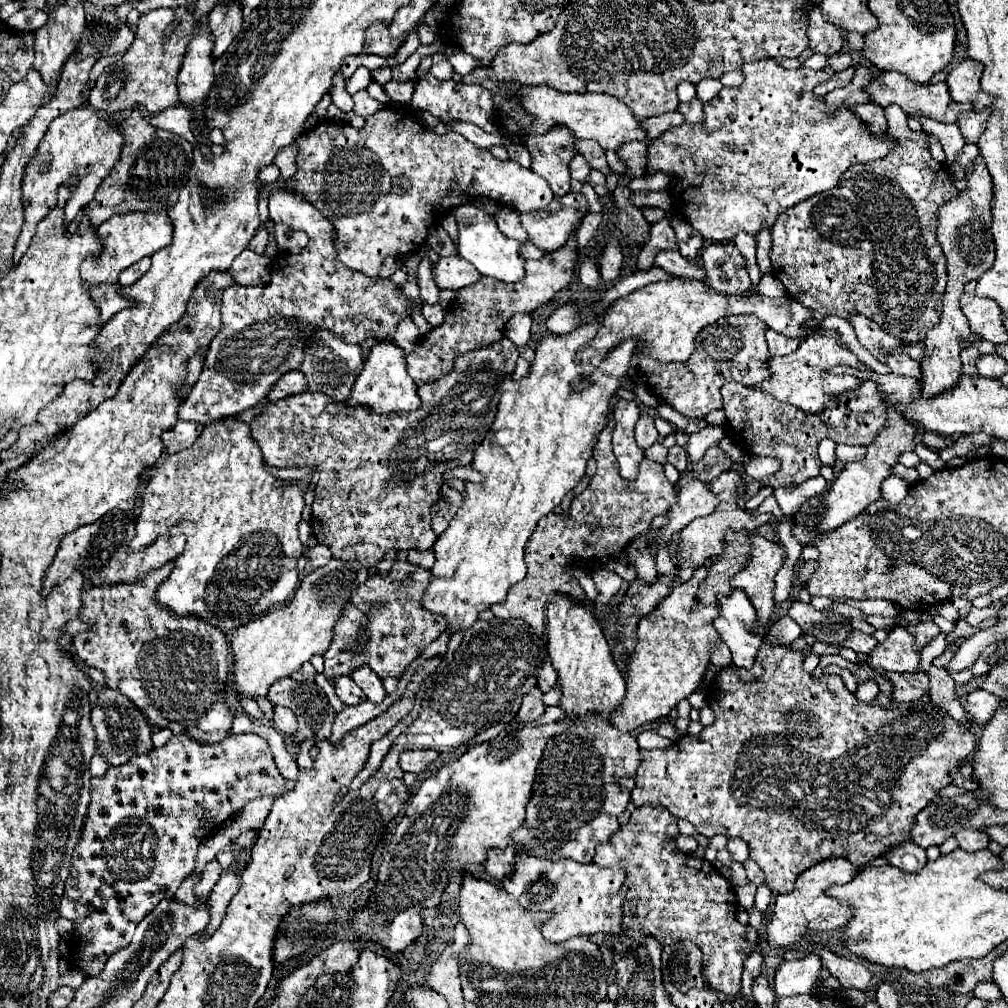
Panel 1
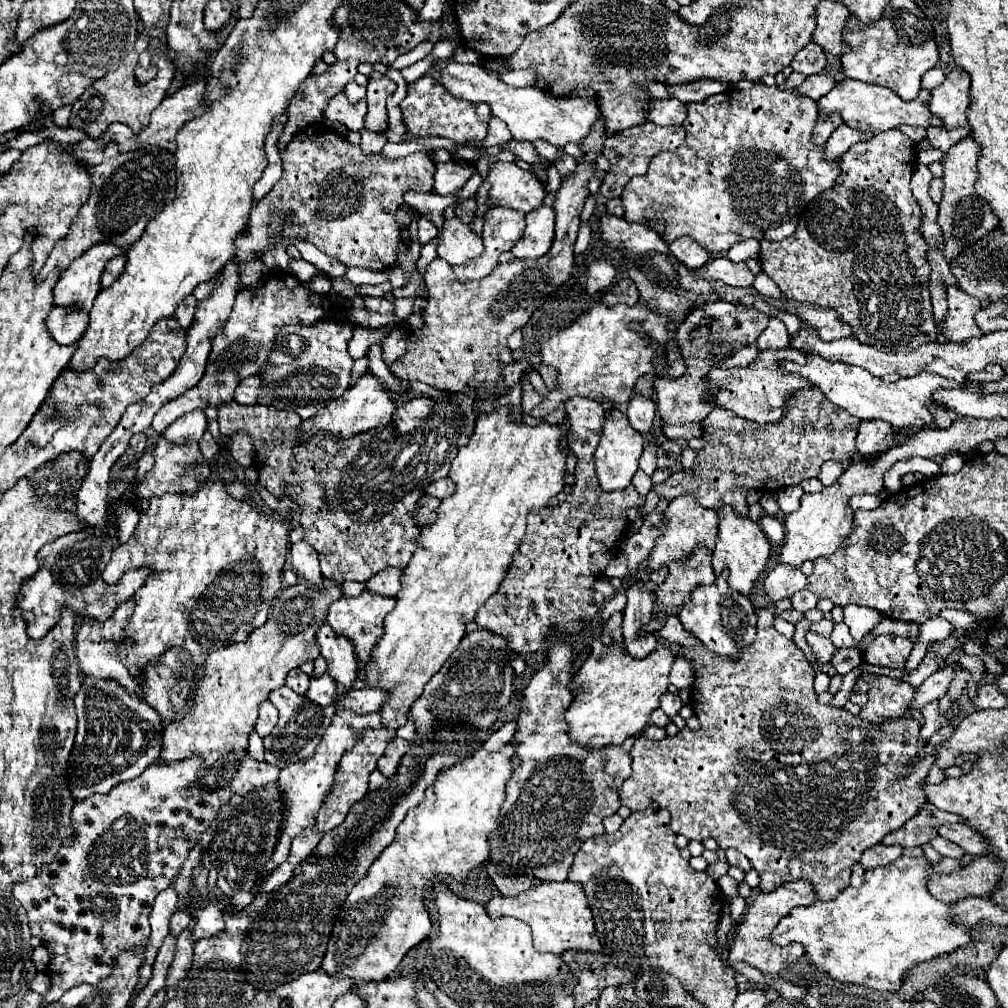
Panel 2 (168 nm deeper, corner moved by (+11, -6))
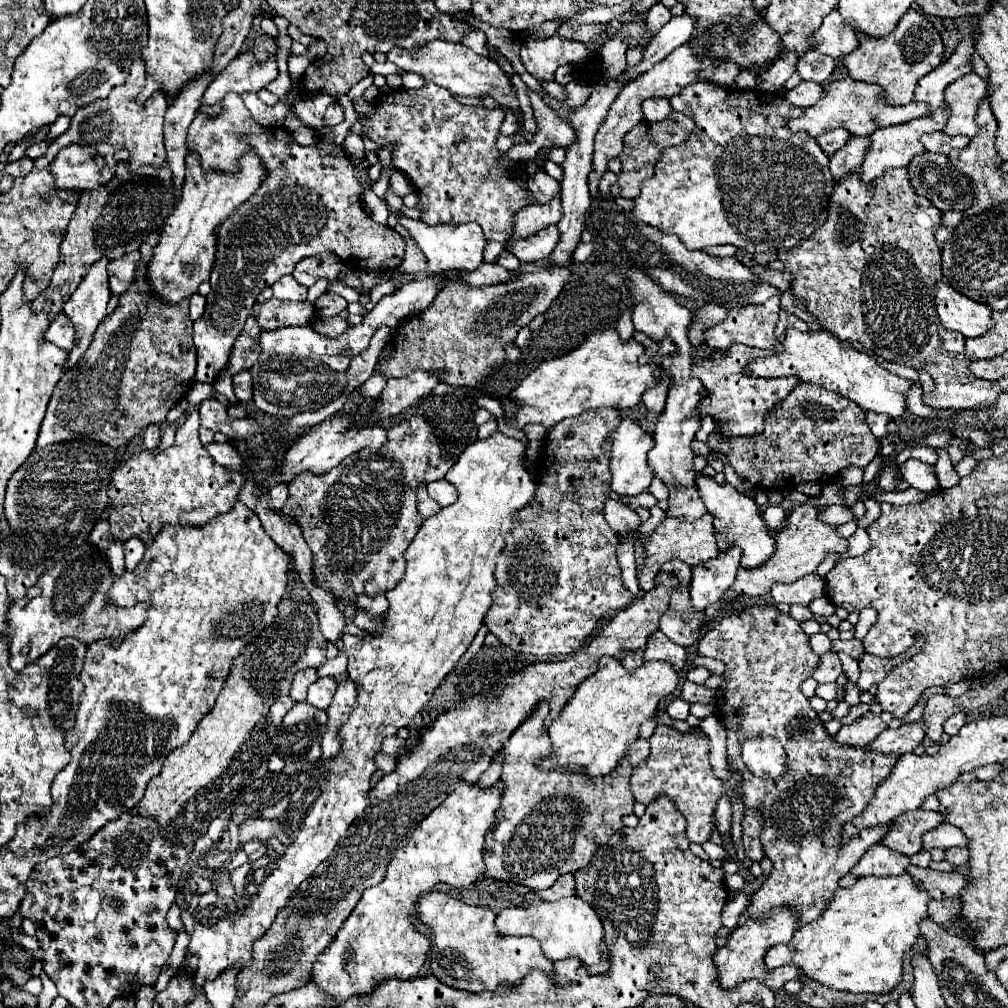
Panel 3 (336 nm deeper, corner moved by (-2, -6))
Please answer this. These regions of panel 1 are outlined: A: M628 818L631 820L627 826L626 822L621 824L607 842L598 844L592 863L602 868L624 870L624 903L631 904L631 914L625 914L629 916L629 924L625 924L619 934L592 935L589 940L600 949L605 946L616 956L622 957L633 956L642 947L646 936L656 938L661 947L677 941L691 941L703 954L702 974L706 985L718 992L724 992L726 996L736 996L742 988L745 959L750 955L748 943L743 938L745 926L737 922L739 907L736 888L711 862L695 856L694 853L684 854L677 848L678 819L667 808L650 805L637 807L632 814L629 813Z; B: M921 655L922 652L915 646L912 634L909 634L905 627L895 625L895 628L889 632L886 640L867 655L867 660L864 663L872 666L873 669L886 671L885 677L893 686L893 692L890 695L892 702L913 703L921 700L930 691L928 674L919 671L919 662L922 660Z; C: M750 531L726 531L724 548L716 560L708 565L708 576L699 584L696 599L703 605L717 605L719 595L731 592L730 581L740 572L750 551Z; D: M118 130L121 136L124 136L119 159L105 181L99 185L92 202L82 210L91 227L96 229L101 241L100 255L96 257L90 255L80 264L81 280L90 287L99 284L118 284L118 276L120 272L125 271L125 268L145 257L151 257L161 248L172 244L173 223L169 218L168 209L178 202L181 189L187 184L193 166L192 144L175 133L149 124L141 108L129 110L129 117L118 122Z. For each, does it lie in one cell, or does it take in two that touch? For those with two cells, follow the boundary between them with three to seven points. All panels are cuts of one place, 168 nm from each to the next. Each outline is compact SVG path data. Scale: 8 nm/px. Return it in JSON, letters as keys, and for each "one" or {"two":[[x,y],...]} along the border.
{"A":"one","B":{"two":[[886,671],[902,671],[918,671]]},"C":"one","D":{"two":[[167,209],[162,208],[156,212],[117,212],[96,229]]}}

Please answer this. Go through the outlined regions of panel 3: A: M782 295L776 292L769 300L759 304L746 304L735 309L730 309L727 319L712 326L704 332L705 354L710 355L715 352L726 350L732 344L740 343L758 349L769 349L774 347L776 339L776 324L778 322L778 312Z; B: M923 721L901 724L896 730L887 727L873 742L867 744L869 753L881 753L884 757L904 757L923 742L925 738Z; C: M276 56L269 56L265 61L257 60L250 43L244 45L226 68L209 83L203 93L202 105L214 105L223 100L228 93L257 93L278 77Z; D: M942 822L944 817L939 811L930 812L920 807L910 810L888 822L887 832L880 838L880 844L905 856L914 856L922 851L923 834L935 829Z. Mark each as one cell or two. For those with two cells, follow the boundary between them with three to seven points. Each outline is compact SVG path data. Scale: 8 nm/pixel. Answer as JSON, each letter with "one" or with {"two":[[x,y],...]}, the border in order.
{"A":"one","B":"one","C":"one","D":"one"}

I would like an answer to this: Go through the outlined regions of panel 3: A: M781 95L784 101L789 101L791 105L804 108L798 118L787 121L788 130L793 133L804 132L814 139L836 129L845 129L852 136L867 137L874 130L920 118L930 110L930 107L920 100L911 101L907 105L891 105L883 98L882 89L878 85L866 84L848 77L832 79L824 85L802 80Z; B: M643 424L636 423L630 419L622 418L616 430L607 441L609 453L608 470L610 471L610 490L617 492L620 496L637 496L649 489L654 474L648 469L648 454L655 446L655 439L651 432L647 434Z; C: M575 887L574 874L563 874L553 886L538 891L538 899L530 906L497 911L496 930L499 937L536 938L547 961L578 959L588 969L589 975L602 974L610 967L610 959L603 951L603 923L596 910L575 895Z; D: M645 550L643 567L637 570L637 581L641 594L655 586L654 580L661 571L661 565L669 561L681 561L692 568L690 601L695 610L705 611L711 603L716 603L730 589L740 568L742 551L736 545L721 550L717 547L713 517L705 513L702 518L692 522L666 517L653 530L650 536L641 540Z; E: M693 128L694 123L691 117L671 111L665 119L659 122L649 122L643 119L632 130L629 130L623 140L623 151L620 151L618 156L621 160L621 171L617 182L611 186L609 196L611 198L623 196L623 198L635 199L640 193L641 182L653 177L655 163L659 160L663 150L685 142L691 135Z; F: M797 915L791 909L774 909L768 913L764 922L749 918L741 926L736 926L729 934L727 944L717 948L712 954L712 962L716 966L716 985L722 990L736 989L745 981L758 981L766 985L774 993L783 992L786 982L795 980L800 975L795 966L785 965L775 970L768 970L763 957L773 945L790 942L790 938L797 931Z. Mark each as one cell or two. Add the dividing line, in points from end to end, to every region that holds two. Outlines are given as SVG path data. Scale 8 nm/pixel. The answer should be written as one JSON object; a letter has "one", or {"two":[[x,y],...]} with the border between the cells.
{"A":{"two":[[823,85],[819,99],[804,108]]},"B":"one","C":{"two":[[574,895],[554,901],[538,899]]},"D":{"two":[[720,549],[714,557],[705,559],[692,568]]},"E":"one","F":"one"}

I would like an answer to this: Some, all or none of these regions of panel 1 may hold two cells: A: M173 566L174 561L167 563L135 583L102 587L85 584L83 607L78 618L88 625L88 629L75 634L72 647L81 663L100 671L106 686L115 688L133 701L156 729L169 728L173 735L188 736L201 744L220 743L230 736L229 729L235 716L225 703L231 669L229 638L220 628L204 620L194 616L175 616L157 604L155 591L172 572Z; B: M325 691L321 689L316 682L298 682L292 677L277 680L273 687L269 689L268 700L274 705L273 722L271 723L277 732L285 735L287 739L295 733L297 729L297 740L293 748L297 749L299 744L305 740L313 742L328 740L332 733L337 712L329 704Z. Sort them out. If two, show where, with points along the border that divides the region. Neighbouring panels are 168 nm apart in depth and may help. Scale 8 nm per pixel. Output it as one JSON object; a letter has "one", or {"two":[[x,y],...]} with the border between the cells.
{"A":"one","B":{"two":[[274,706],[282,705],[287,707],[295,716],[296,728]]}}

